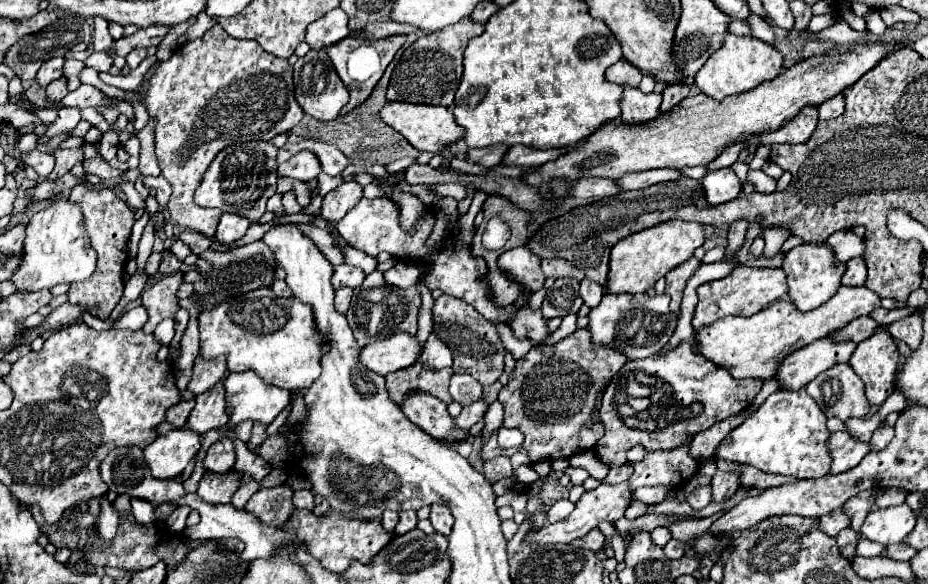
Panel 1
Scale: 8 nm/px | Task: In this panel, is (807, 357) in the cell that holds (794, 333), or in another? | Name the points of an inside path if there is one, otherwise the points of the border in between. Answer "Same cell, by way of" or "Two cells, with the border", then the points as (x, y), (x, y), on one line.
Two cells, with the border (775, 377), (777, 371), (779, 371), (780, 364), (787, 357), (790, 357), (794, 352), (800, 351), (800, 348), (808, 347), (816, 340), (829, 337)

